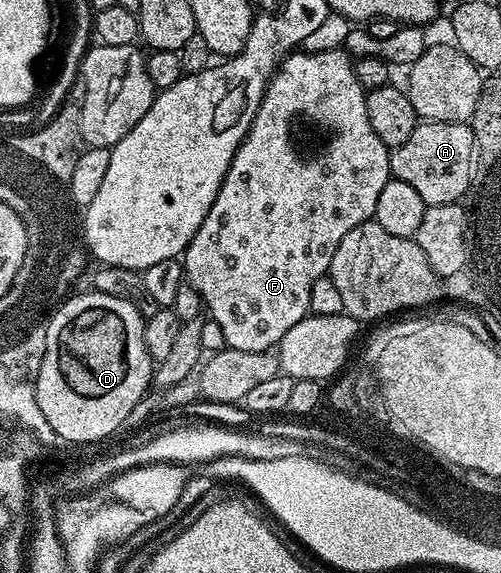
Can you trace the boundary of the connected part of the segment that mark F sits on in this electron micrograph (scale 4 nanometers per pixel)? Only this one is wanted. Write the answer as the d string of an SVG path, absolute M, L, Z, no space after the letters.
M298 49L286 56L270 83L260 103L260 109L244 137L244 141L236 149L232 157L232 165L220 185L220 193L216 193L216 201L212 201L212 209L208 209L208 217L204 217L204 225L196 229L196 237L187 245L184 252L184 279L185 282L200 293L203 308L208 312L209 318L220 325L224 332L224 341L227 347L241 351L268 351L277 348L278 343L296 325L296 321L303 319L310 310L308 297L312 297L312 285L320 281L322 275L329 272L332 257L344 241L348 233L352 233L362 222L373 220L376 201L380 198L380 189L392 178L390 174L391 148L376 137L376 129L372 129L372 121L368 117L366 92L363 91L360 81L354 72L354 59L349 51L306 51Z

